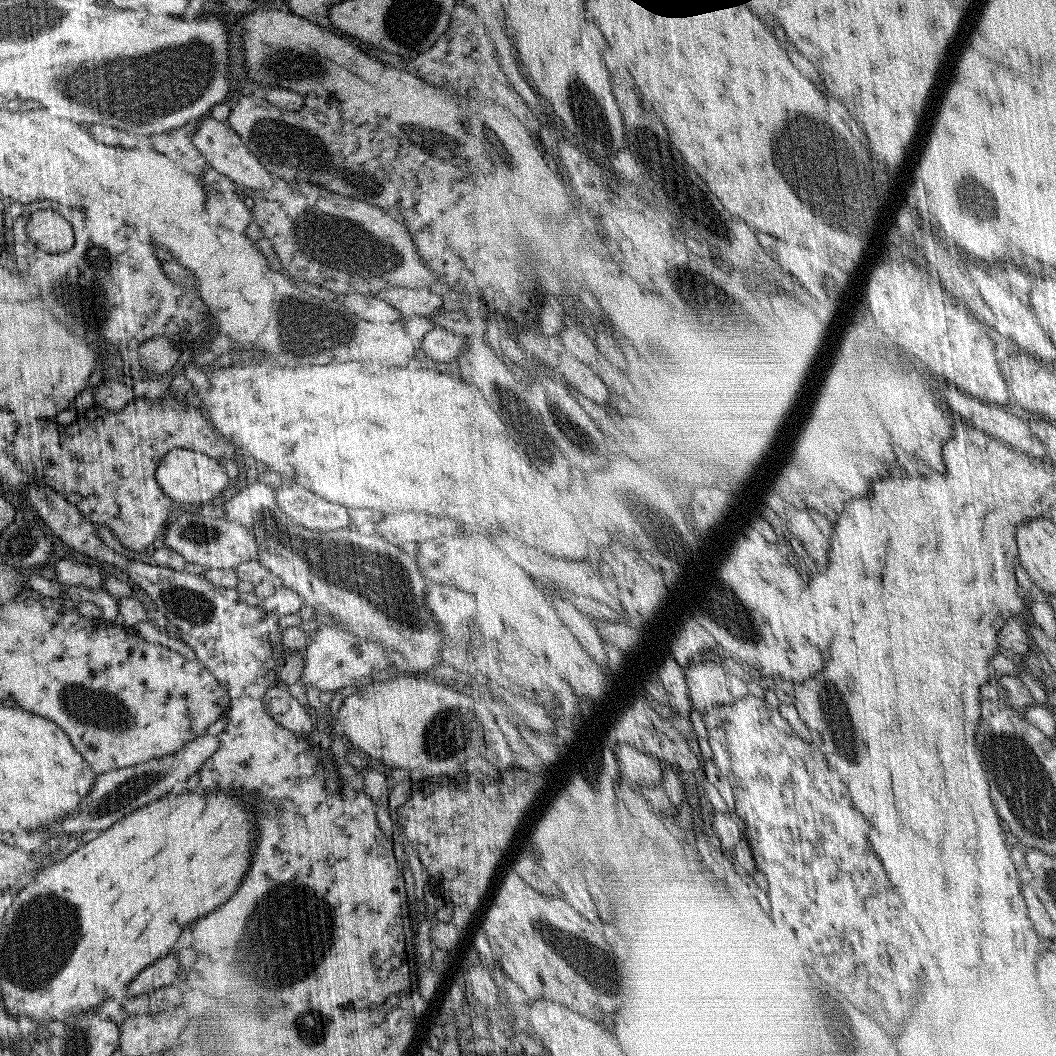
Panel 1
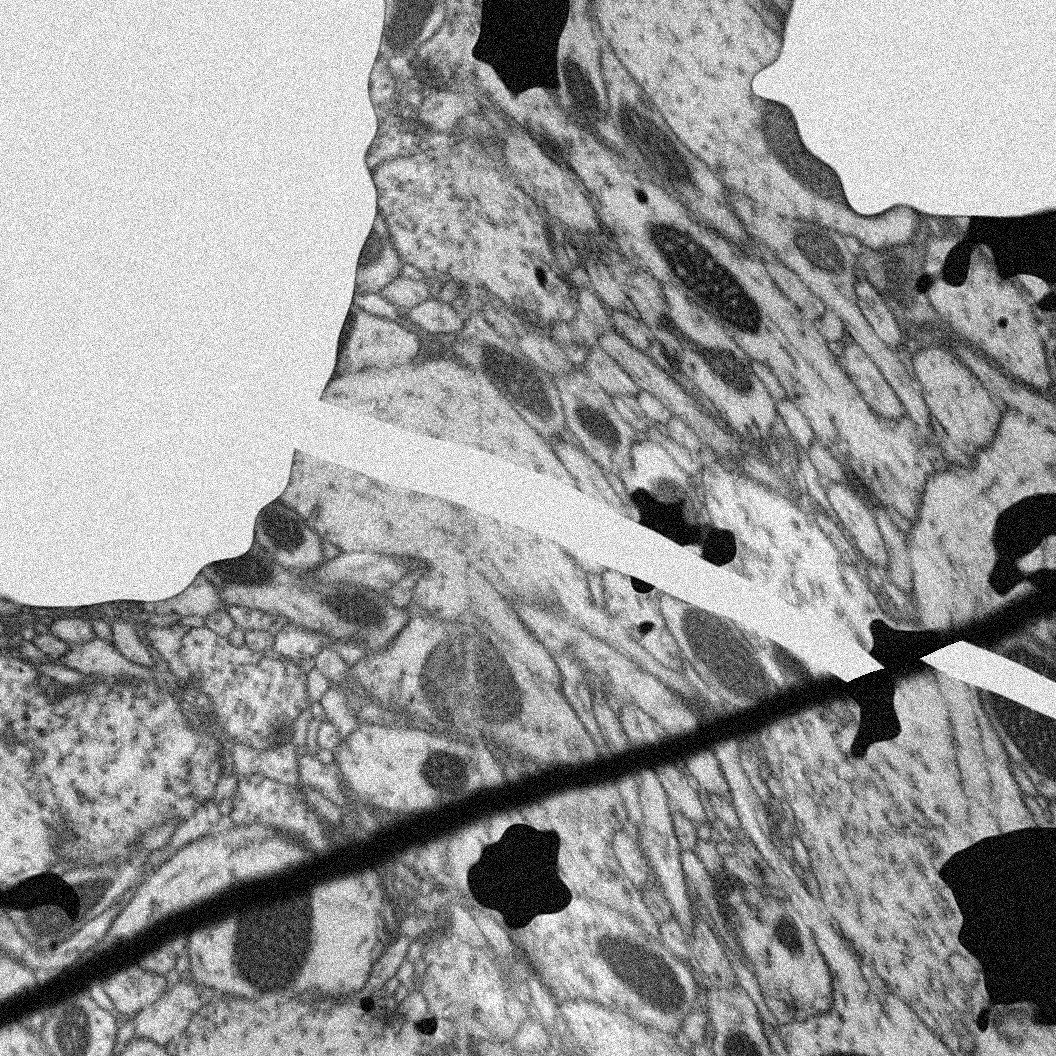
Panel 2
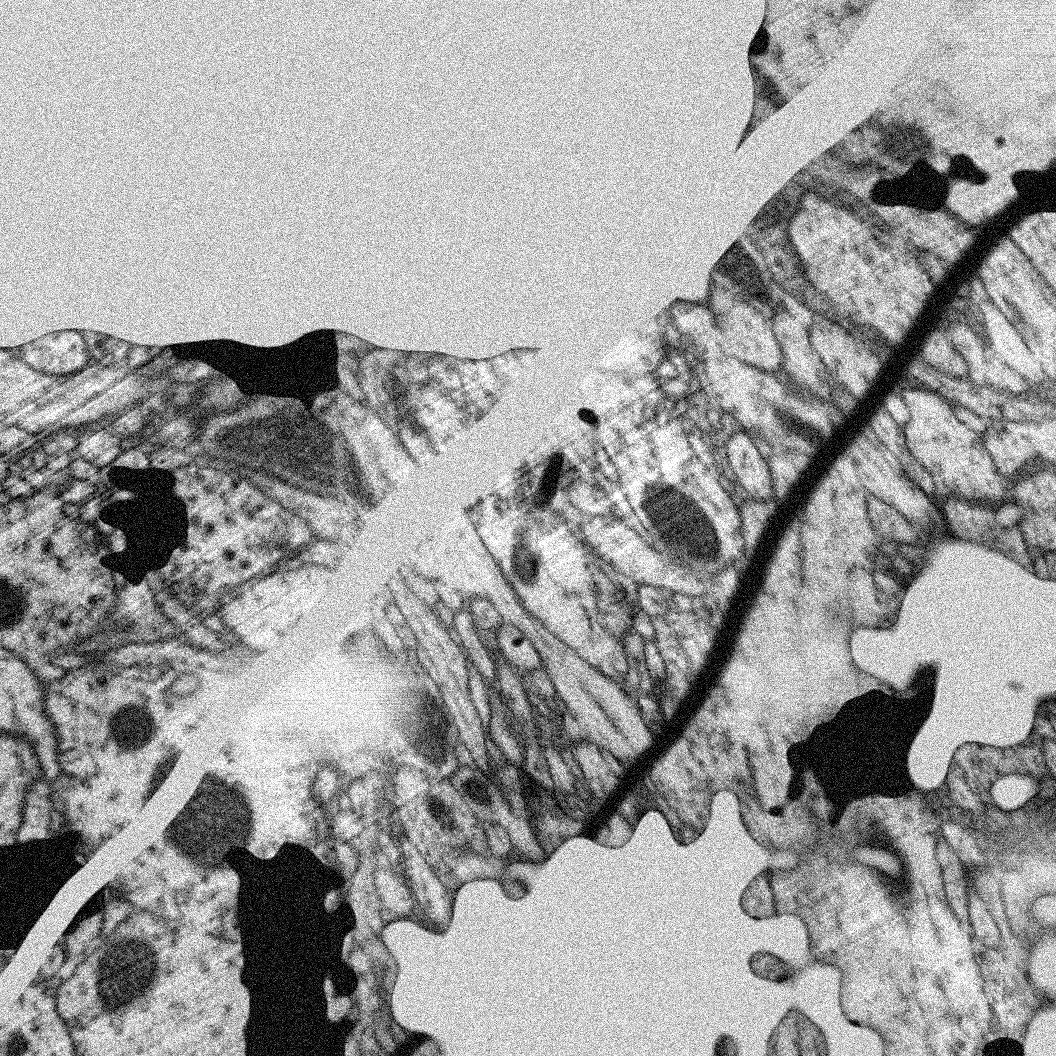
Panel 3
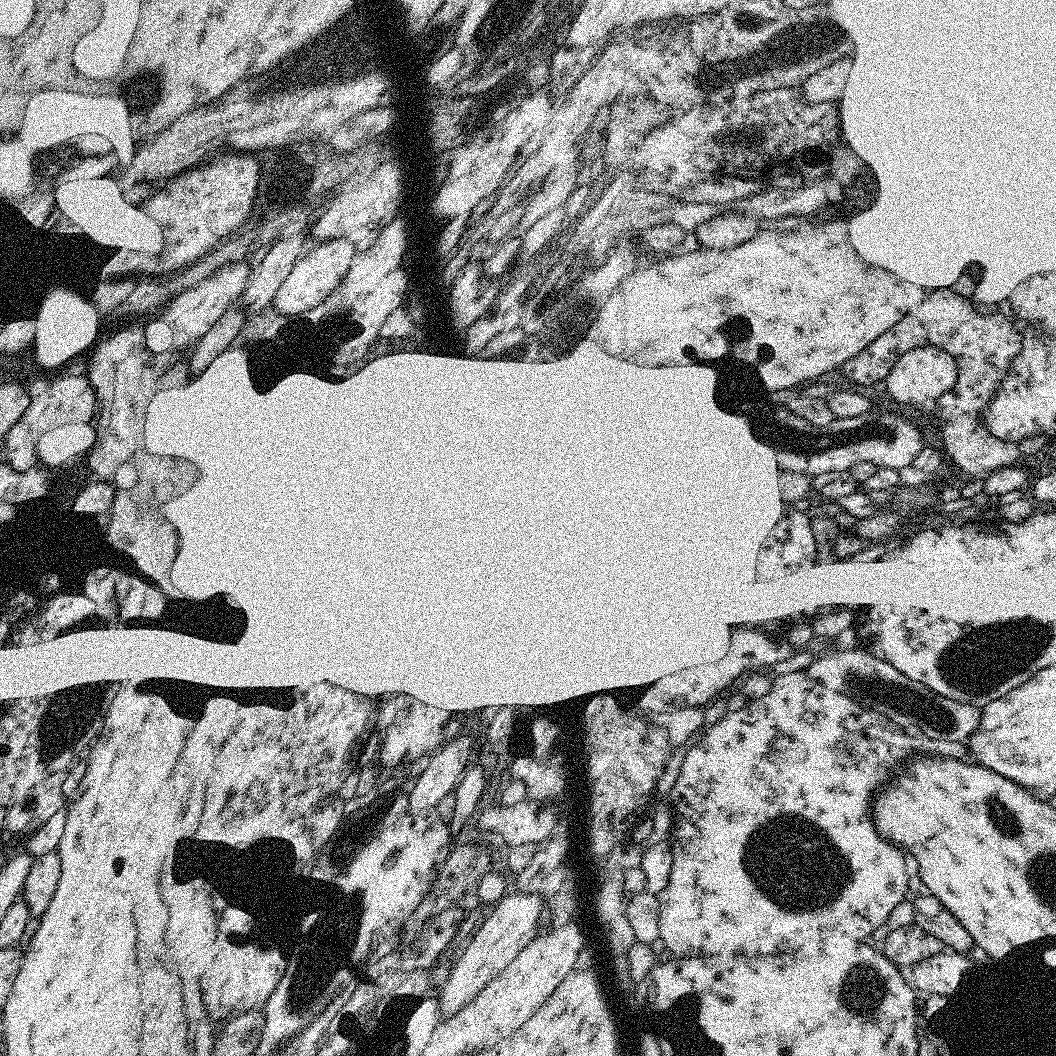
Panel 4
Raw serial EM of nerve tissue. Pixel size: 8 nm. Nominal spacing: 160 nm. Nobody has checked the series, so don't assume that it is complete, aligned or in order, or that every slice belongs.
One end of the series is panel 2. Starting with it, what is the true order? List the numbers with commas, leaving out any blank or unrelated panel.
2, 1, 4, 3

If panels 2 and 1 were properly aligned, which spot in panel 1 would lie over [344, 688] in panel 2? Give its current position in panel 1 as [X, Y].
[340, 635]

